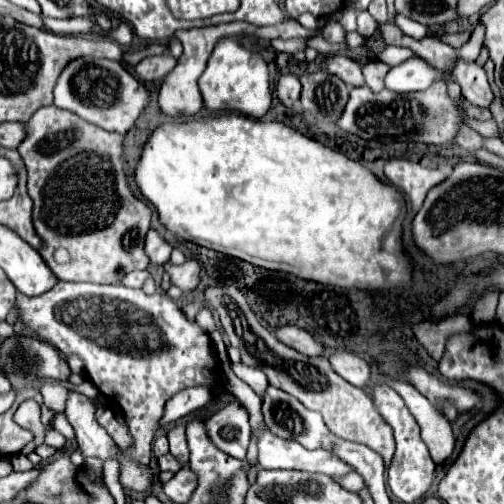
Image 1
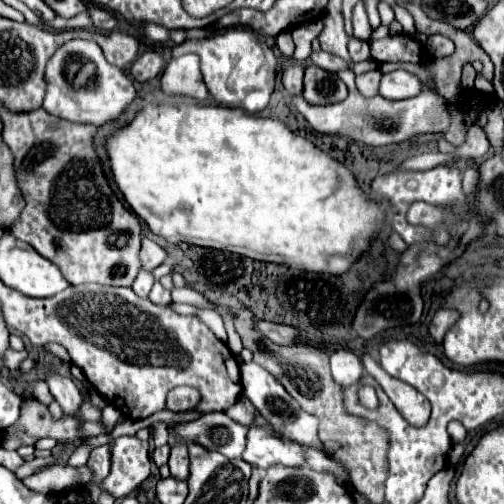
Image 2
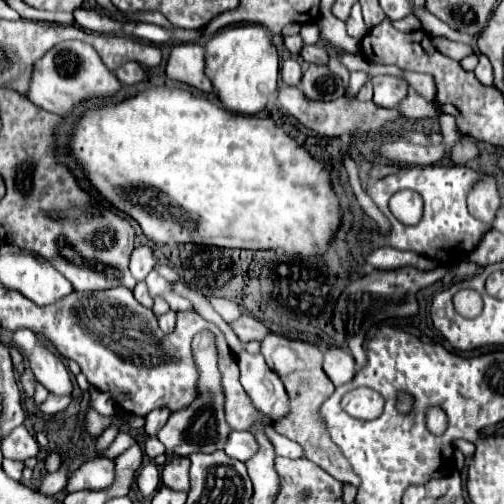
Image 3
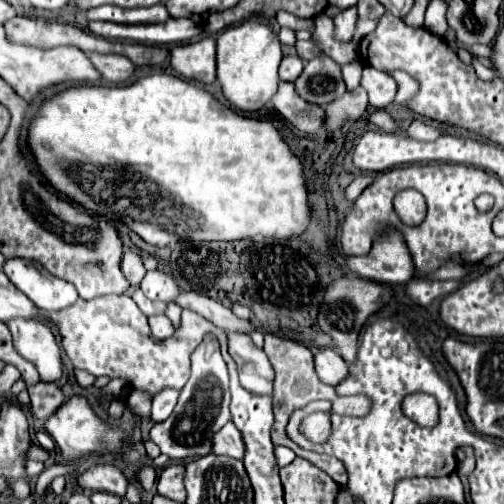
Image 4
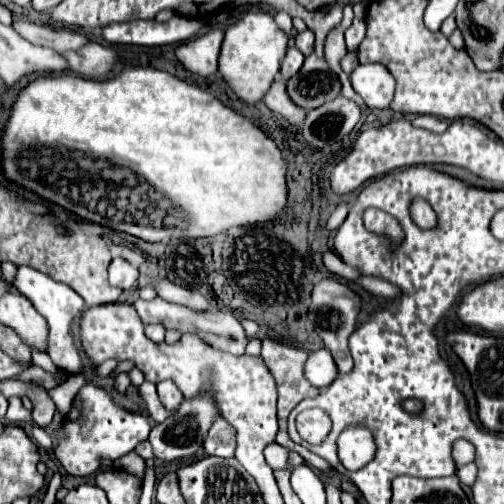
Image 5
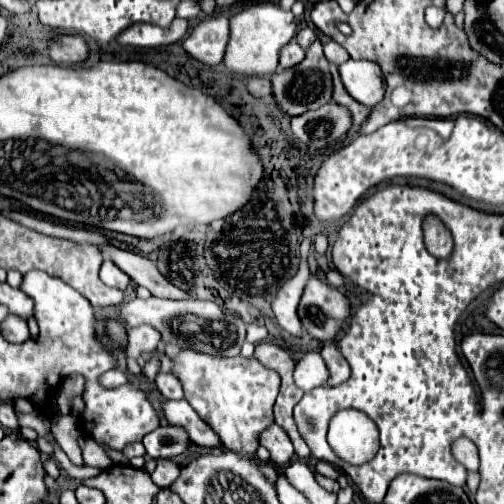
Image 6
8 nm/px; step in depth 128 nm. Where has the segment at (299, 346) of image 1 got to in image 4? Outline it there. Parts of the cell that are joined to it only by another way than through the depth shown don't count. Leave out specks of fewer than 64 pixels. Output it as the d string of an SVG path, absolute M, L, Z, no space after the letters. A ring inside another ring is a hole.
M182 292L176 298L176 304L180 304L182 308L190 308L190 310L202 314L204 318L214 322L224 332L252 334L256 330L256 326L250 320L242 320L242 318L234 316L230 308L226 308L220 302L216 302L216 300L212 300L212 298L204 296L204 294L198 294L198 292Z

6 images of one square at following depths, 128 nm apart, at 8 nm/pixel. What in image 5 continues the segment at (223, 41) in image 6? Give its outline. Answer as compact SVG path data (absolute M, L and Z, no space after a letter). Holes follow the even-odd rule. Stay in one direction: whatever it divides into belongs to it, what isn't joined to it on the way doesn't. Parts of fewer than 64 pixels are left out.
M214 26L200 38L194 38L182 46L178 46L176 58L182 62L182 66L194 74L200 74L204 78L216 74L218 70L218 54L222 44L224 32L220 26Z

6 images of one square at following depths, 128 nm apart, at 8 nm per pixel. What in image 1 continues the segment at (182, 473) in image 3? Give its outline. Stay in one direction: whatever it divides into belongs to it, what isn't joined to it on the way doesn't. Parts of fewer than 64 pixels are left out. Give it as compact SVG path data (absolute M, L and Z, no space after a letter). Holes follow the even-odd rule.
M174 424L174 428L168 430L166 438L170 440L170 454L176 456L182 464L186 464L188 462L188 446L186 446L184 424Z

